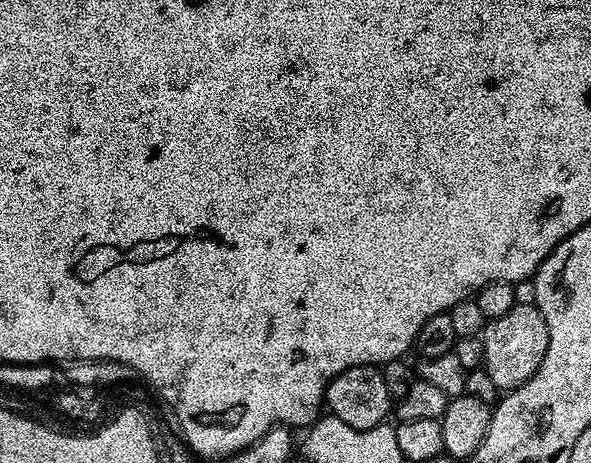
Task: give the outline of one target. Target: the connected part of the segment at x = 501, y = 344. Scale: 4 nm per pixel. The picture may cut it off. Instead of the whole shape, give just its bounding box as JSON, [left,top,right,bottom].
[480,303,549,393]

